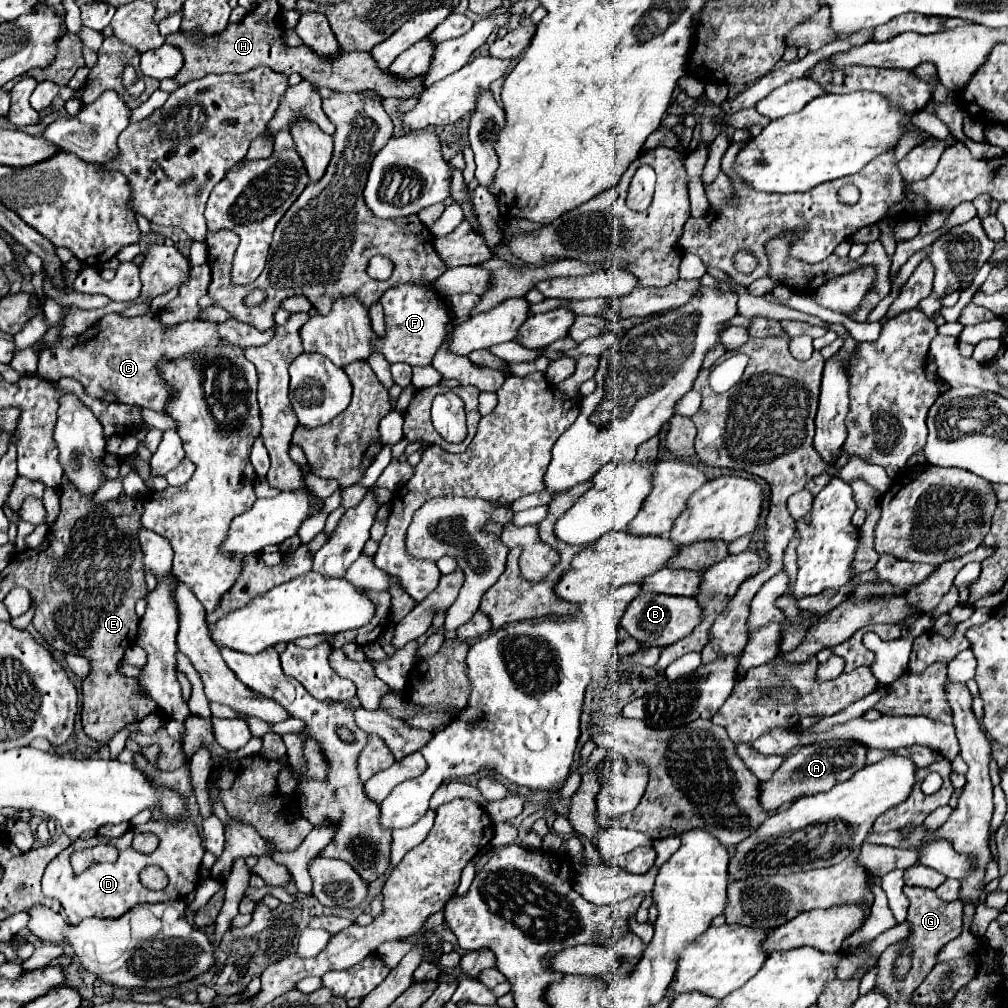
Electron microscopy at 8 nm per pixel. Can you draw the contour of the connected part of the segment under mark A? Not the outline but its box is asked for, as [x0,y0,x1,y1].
[760,740,868,812]

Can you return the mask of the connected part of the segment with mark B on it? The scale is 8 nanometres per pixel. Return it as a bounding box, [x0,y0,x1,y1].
[622,590,704,648]

